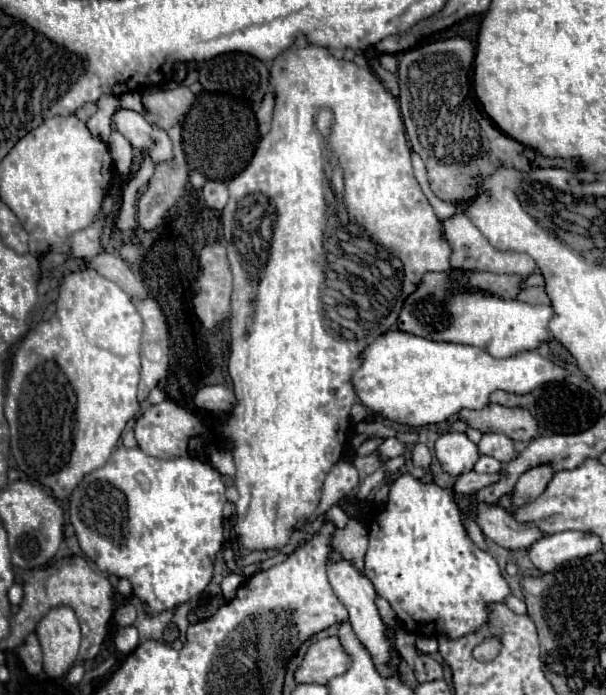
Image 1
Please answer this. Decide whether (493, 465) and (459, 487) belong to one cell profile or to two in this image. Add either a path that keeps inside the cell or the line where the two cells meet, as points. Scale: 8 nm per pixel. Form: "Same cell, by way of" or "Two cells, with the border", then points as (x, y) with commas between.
Two cells, with the border (473, 470), (480, 474), (500, 472)

